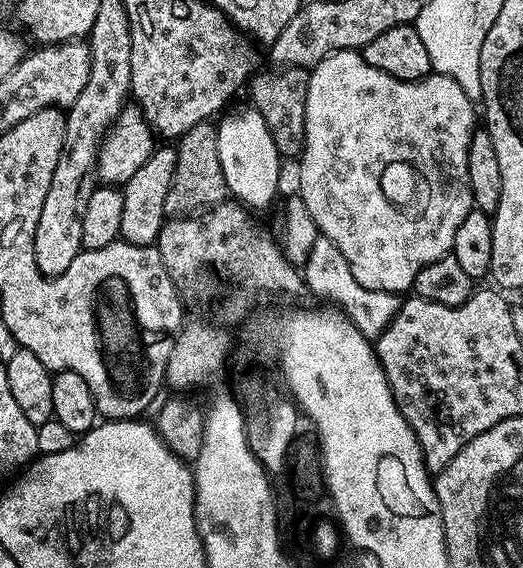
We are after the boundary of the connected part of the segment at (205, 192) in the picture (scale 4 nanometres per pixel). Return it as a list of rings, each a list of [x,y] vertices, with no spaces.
[[[204,122],[193,126],[183,136],[178,137],[175,148],[177,170],[173,174],[173,186],[169,190],[169,198],[165,198],[165,217],[191,218],[228,199],[225,174],[221,170],[221,162],[217,154],[215,130],[214,123]]]

